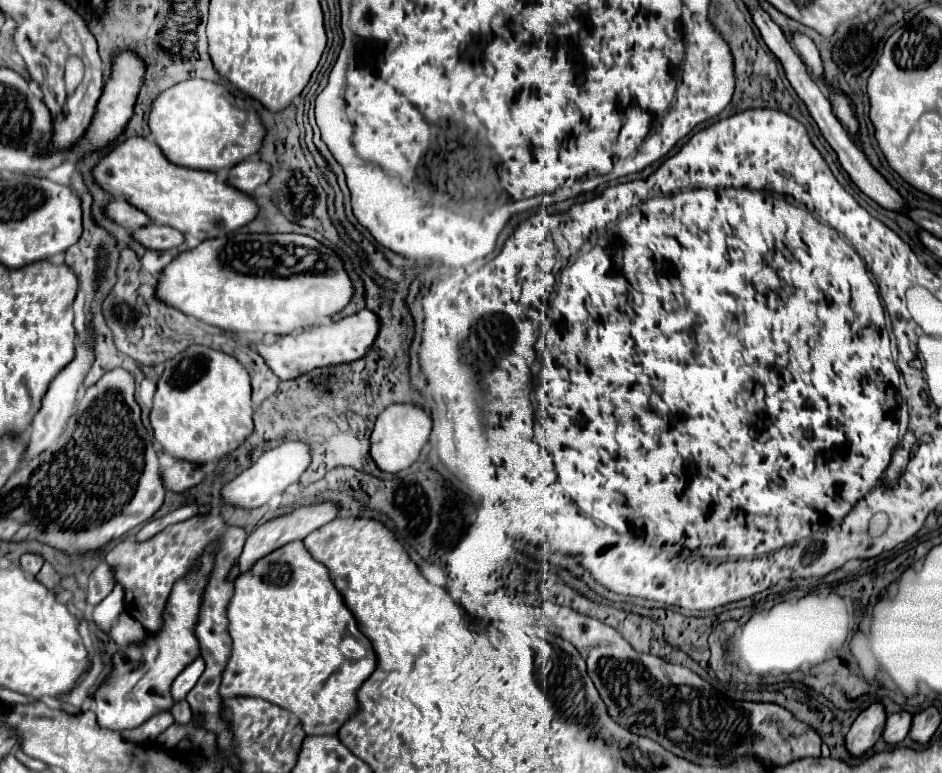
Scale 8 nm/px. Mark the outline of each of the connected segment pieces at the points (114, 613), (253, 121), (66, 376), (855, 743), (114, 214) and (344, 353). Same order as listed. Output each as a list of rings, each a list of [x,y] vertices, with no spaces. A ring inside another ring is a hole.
[[[120,584],[114,586],[112,594],[94,608],[94,614],[92,614],[92,620],[94,624],[102,630],[102,632],[110,632],[112,624],[116,622],[116,618],[124,612],[124,606],[122,606],[122,600],[124,600],[124,592],[120,588]]]
[[[194,78],[194,80],[184,80],[176,86],[168,88],[166,92],[162,92],[152,104],[148,124],[150,124],[154,140],[158,142],[158,146],[162,148],[162,152],[166,154],[168,160],[172,160],[174,164],[188,166],[188,168],[220,172],[220,170],[232,168],[236,162],[242,162],[248,156],[258,154],[262,148],[266,128],[256,112],[256,106],[252,106],[252,110],[250,110],[250,104],[252,104],[250,100],[232,96],[230,90],[224,88],[222,84]]]
[[[86,324],[84,332],[78,334],[78,342],[76,342],[76,356],[74,360],[50,382],[50,388],[48,392],[44,394],[42,398],[42,408],[38,410],[38,414],[34,416],[34,422],[30,424],[30,436],[28,436],[28,450],[26,450],[26,456],[34,454],[34,452],[44,452],[48,448],[48,444],[52,442],[50,438],[52,436],[60,436],[68,418],[72,416],[72,410],[74,410],[74,402],[76,402],[76,396],[78,396],[78,388],[80,384],[84,382],[84,376],[88,372],[88,368],[92,366],[92,352],[94,352],[94,340],[96,340],[96,332],[92,328],[92,324]]]
[[[880,702],[870,704],[860,716],[854,720],[852,730],[846,734],[846,746],[850,754],[862,756],[866,750],[874,746],[874,742],[882,736],[886,724],[886,710]]]
[[[124,198],[112,200],[112,202],[106,206],[106,214],[108,214],[114,222],[118,222],[120,226],[124,226],[124,228],[128,228],[128,230],[142,228],[142,226],[146,226],[146,224],[150,222],[150,218],[148,218],[142,210],[134,208],[134,206],[132,206],[130,202],[126,202]]]
[[[364,308],[354,316],[348,316],[344,320],[334,322],[332,326],[318,324],[312,330],[308,330],[296,338],[294,336],[282,336],[272,346],[266,346],[262,342],[254,342],[252,348],[256,348],[260,352],[260,356],[266,360],[266,364],[272,368],[272,372],[280,380],[294,380],[302,374],[312,372],[312,368],[338,366],[338,364],[346,364],[346,362],[354,362],[354,360],[364,358],[364,354],[374,344],[378,330],[380,330],[380,318],[372,310]],[[346,342],[348,342],[348,350],[346,350]]]

